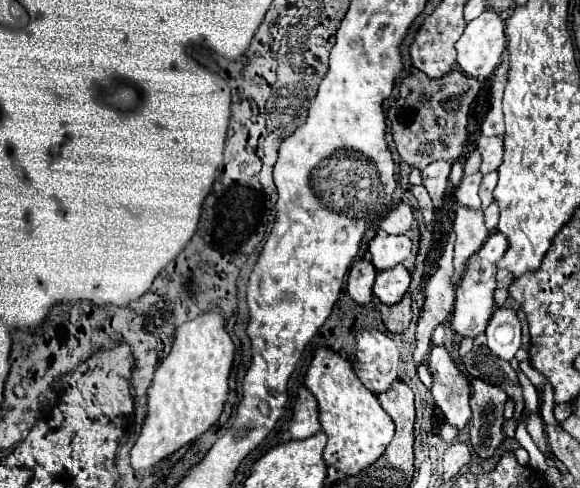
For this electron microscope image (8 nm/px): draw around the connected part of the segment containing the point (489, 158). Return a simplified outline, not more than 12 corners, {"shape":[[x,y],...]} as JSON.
{"shape":[[503,135],[479,137],[483,175],[497,171],[503,161]]}

